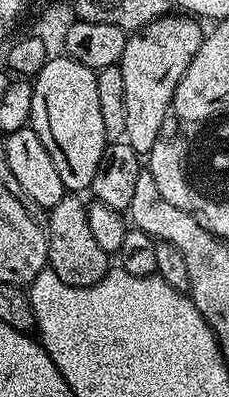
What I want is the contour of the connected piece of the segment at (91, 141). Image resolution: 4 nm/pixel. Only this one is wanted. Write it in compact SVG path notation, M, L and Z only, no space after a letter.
M65 54L47 59L45 66L33 77L32 83L32 114L30 115L29 127L36 134L40 134L40 142L44 142L48 154L52 154L52 163L55 164L60 174L60 182L71 193L82 194L89 189L92 178L96 178L96 166L100 166L100 158L104 154L108 143L104 134L104 121L100 115L100 97L96 90L95 69L76 62Z

